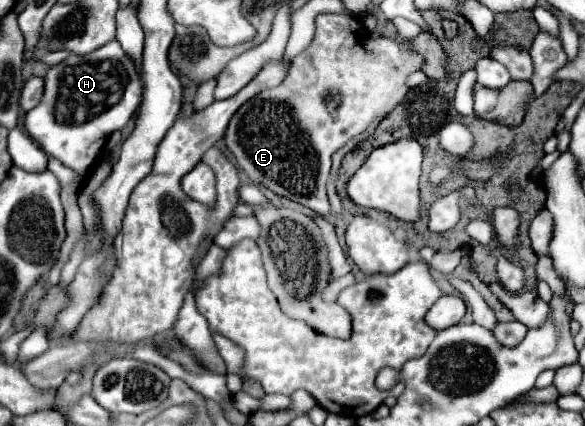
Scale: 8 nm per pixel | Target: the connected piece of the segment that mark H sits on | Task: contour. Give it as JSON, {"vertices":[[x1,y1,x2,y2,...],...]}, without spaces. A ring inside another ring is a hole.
{"vertices":[[117,40,101,46,97,52,79,56,69,54,63,62,51,66,45,74,45,94,41,98,41,104,33,108,29,114,25,114,25,128,29,136,41,144,41,148,57,158,63,166,71,168,75,174,79,174,79,182,87,178,91,168,103,158,103,148,109,140,109,136,115,130,123,130,127,122,135,116,139,104,141,104,141,80,135,68,135,62,131,56,127,56]]}

